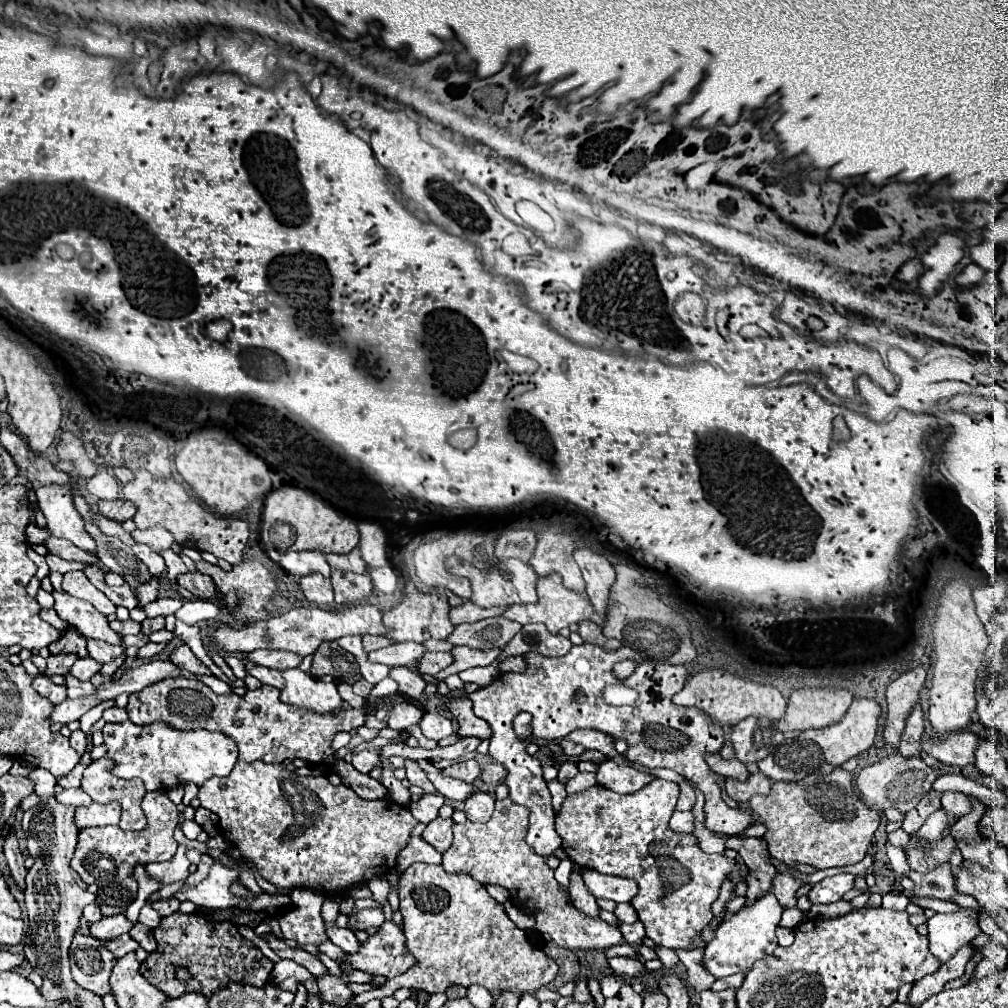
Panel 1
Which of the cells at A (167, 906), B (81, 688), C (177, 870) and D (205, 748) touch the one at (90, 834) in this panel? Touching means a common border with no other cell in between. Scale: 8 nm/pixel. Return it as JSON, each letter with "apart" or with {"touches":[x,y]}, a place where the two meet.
{"A":"apart","B":"apart","C":{"touches":[164,860]},"D":{"touches":[156,790]}}

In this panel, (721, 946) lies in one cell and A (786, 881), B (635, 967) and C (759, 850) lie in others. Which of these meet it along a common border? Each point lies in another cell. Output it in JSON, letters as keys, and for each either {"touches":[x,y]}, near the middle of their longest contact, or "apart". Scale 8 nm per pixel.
{"A":{"touches":[777,899]},"B":"apart","C":{"touches":[757,898]}}

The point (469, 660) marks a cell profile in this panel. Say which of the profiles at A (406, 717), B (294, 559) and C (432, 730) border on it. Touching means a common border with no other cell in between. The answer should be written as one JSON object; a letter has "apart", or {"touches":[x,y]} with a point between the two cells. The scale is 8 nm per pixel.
{"A":"apart","B":"apart","C":"apart"}

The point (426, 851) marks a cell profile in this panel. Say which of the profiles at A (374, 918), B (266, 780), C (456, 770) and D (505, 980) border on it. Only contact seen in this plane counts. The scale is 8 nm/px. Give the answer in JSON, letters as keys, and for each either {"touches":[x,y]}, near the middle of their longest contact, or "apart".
{"A":"apart","B":{"touches":[405,847]},"C":"apart","D":{"touches":[421,862]}}

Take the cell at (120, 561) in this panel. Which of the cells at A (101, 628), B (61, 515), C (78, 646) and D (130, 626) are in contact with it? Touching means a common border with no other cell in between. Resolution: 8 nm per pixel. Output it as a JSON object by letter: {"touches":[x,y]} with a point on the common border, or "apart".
{"A":"apart","B":{"touches":[84,523]},"C":"apart","D":"apart"}

